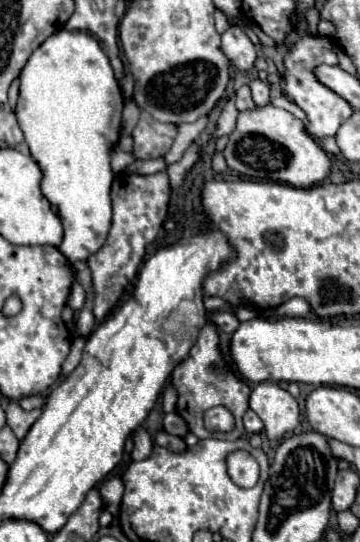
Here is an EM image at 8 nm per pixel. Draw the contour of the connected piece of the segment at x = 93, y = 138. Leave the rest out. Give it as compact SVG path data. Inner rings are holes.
M61 29L53 33L47 41L37 47L25 69L21 71L21 87L19 87L19 103L17 103L17 121L29 145L31 157L37 161L43 179L41 191L49 199L49 203L57 209L65 237L59 251L65 255L69 263L85 261L91 253L95 253L103 241L107 239L111 227L111 181L113 171L109 165L111 149L119 141L121 129L121 111L123 111L123 93L113 75L113 67L109 57L101 49L99 41L83 31L67 31Z

